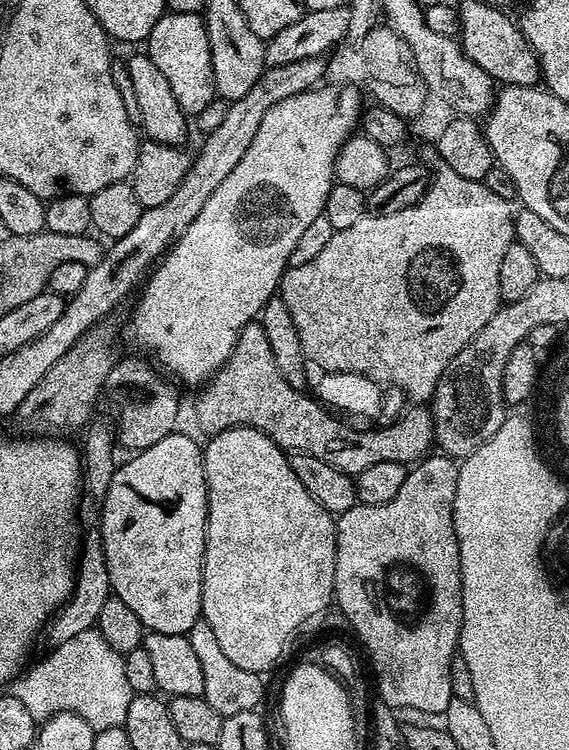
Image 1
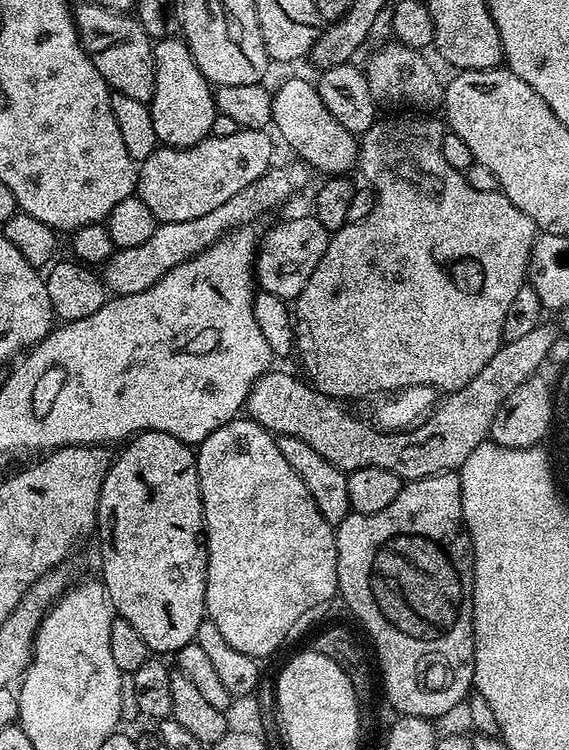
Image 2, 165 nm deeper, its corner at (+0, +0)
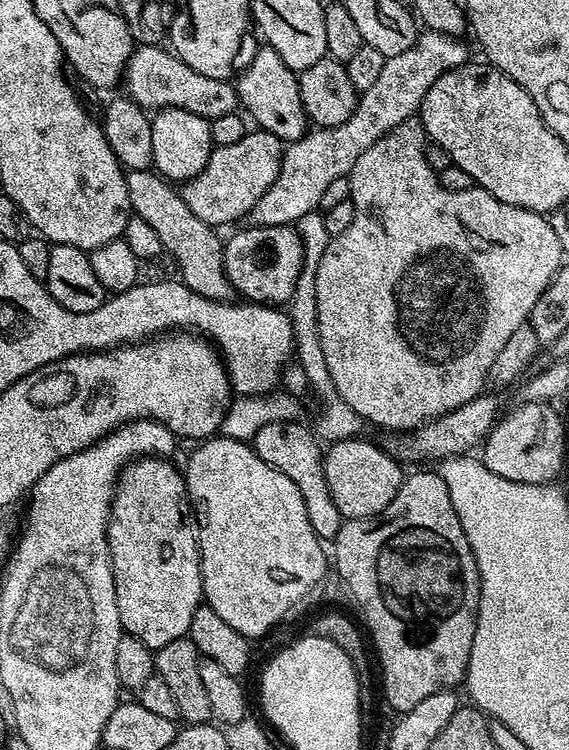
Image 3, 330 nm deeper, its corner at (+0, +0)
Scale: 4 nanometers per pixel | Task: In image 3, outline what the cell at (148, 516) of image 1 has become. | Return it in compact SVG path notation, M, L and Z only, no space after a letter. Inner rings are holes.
M141 456L132 461L122 471L120 479L116 481L116 493L112 499L112 506L108 509L108 549L112 559L112 573L114 574L114 590L118 598L118 614L120 615L121 629L127 635L138 638L146 647L153 650L166 646L166 642L174 642L174 638L188 635L190 622L194 622L194 610L198 610L204 599L202 574L200 573L200 541L194 527L194 516L188 503L188 488L184 484L184 474L179 467L171 464L171 459L158 456Z

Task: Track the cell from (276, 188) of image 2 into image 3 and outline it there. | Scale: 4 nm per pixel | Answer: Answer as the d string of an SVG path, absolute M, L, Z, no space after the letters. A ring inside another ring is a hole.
M424 30L417 35L410 50L387 57L374 86L359 93L356 108L344 124L309 130L302 139L293 140L285 147L278 178L249 210L247 223L253 228L292 226L306 214L317 211L330 182L348 176L354 162L358 162L358 158L362 158L378 138L394 130L394 126L413 119L419 113L430 86L434 86L442 74L469 63L470 56L464 42L458 36Z

